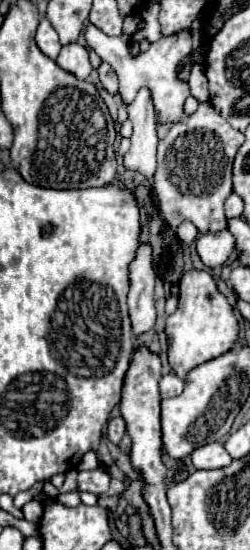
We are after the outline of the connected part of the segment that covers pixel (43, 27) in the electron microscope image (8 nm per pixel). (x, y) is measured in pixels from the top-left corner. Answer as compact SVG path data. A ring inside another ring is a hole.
M42 19L40 25L38 25L36 43L42 49L42 53L46 53L50 59L56 59L58 53L60 53L60 49L62 49L60 39L58 39L58 33L54 31L54 27L46 19Z

